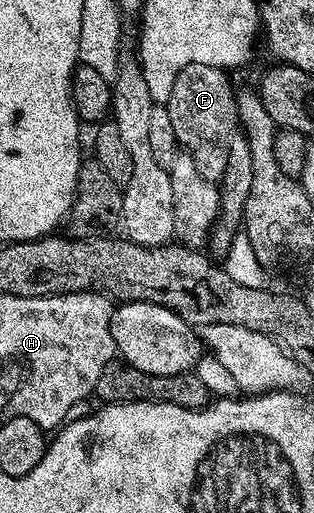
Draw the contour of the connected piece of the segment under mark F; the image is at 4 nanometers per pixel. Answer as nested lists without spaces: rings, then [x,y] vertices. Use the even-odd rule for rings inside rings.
[[[198,63],[187,65],[179,73],[179,77],[175,77],[175,85],[171,89],[171,97],[167,104],[171,126],[175,128],[178,144],[193,158],[199,170],[214,181],[220,180],[223,165],[227,165],[229,142],[239,127],[235,89],[229,85],[229,79],[225,75],[228,74],[219,67],[199,65]]]

